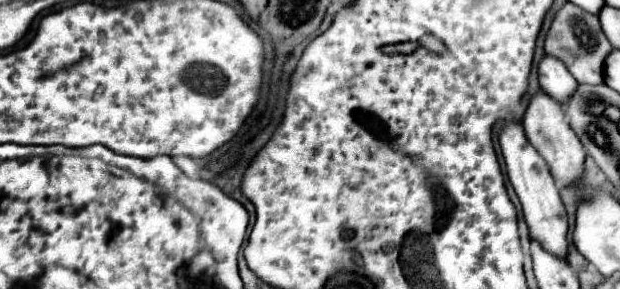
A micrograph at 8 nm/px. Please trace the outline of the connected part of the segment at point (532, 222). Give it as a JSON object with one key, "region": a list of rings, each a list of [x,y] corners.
{"region":[[[521,122],[505,124],[499,132],[499,144],[501,144],[505,164],[507,164],[507,176],[513,184],[515,192],[519,194],[531,238],[537,238],[537,242],[541,242],[541,246],[545,246],[547,250],[553,250],[553,254],[561,254],[561,258],[565,258],[567,256],[567,212],[561,202],[559,190],[555,188],[555,182],[553,182],[547,162],[527,140]]]}

